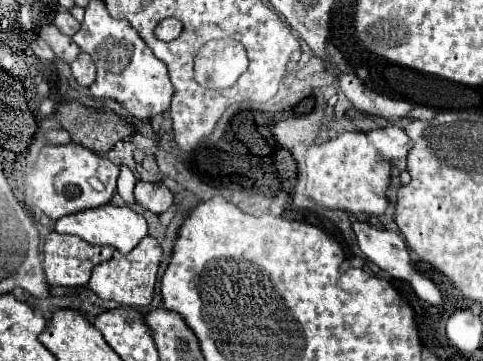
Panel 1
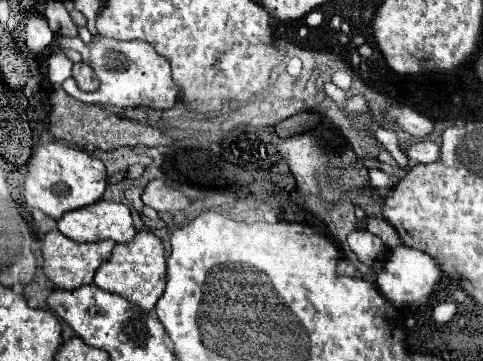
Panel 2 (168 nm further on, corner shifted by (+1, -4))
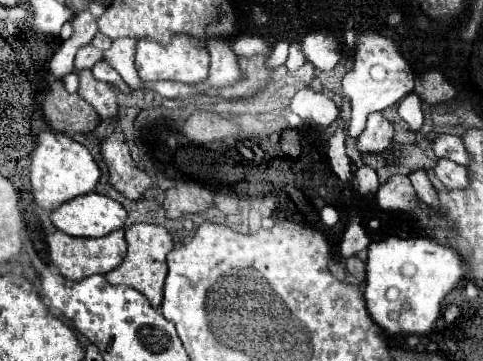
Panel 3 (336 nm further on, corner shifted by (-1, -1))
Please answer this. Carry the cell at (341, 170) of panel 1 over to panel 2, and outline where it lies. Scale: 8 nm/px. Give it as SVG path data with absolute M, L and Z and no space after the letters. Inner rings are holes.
M429 140L413 142L405 148L405 156L409 158L409 162L433 162L439 156L439 144Z

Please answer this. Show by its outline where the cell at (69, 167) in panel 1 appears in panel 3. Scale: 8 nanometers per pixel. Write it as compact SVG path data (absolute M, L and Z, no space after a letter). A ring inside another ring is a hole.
M41 131L35 139L35 147L31 153L29 179L35 203L47 211L53 211L77 195L91 193L99 179L99 167L81 143L69 139L59 131Z

